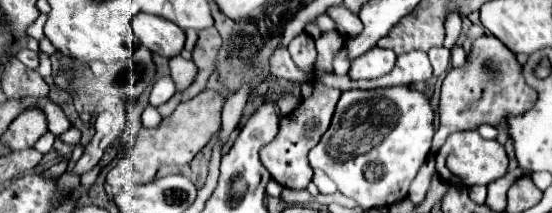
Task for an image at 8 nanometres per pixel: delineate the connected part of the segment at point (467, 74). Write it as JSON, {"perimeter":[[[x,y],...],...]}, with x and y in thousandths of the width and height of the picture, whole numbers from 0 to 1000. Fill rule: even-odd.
{"perimeter":[[[880,155],[859,183],[855,230],[844,268],[841,324],[815,324],[801,380],[797,427],[797,596],[786,634],[783,700],[797,700],[808,643],[822,615],[866,606],[870,587],[902,587],[928,540],[942,540],[967,502],[971,418],[953,399],[946,362],[946,305],[935,286],[935,258],[895,164]]]}

